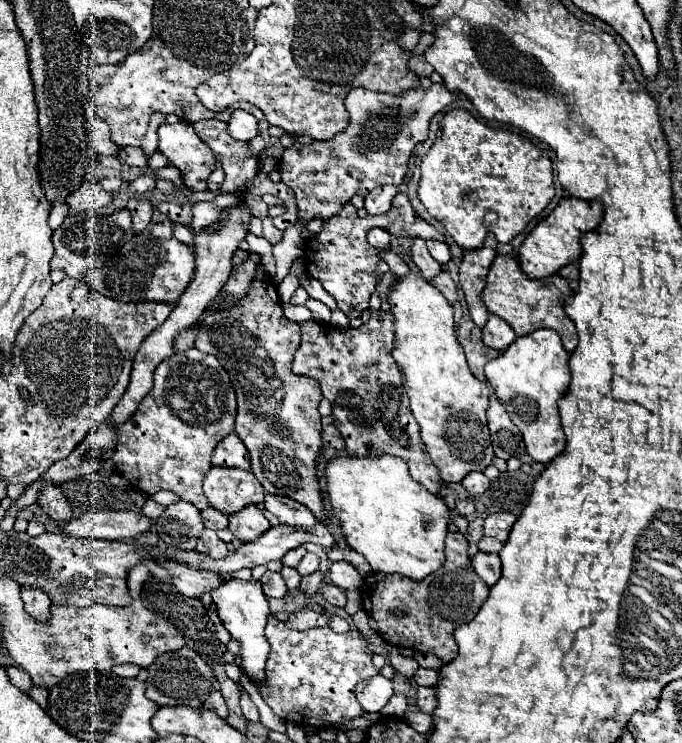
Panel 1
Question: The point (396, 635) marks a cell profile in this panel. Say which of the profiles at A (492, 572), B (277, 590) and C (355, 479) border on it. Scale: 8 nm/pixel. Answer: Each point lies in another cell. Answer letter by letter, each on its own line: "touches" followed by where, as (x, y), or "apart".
A: touches (477, 575)
B: apart
C: touches (427, 575)

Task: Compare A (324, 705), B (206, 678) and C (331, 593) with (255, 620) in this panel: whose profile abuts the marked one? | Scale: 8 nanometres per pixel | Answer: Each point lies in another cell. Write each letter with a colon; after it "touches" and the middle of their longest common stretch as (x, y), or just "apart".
A: touches (268, 652)
B: apart
C: apart

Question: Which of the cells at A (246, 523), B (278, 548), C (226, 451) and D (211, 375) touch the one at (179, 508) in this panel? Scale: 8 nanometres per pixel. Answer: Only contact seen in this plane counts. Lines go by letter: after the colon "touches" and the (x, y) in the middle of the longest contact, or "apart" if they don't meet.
A: apart
B: touches (186, 550)
C: apart
D: touches (191, 504)

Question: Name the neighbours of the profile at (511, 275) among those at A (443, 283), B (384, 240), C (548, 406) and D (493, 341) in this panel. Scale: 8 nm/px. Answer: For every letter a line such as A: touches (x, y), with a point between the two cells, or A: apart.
A: apart
B: apart
C: touches (554, 331)
D: touches (505, 322)

